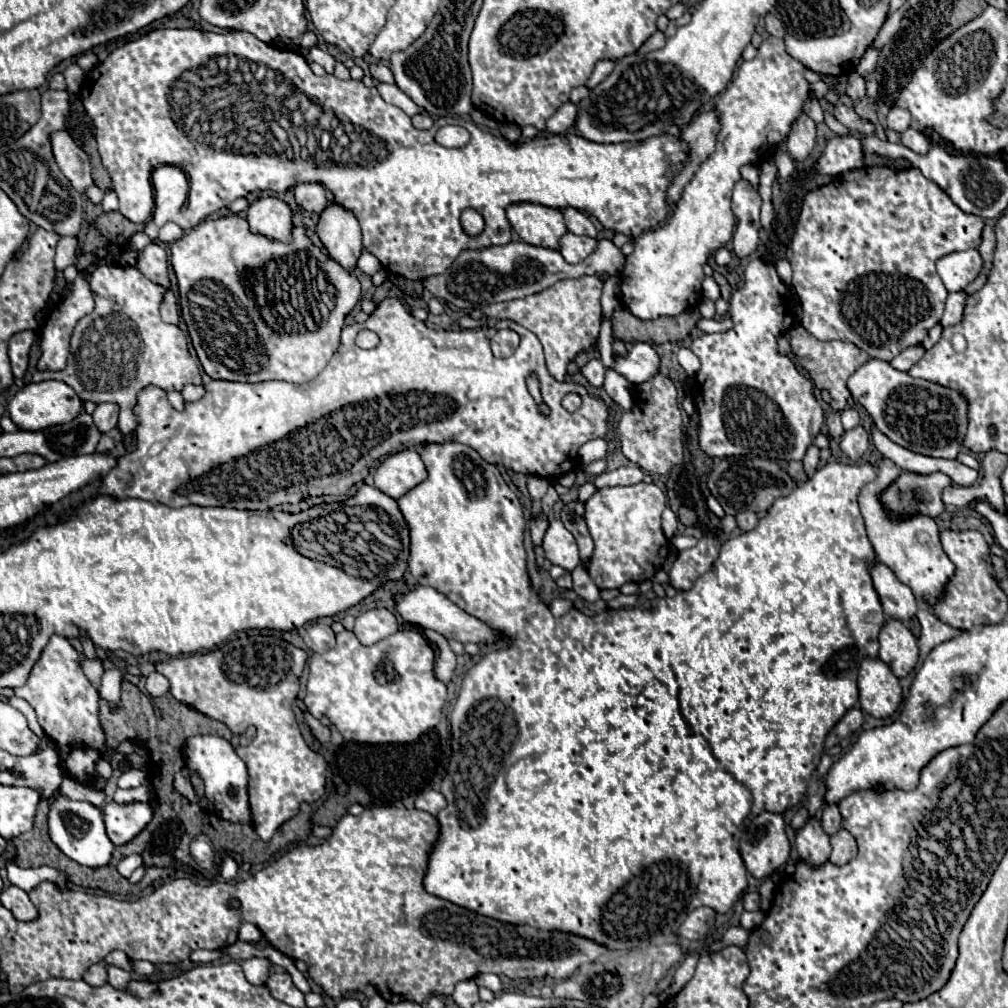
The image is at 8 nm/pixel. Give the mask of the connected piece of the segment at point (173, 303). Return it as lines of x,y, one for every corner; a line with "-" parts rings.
167,291
163,303
161,303
161,319
165,323
171,323
171,325
177,325
179,323
179,315
177,315
177,299
171,291

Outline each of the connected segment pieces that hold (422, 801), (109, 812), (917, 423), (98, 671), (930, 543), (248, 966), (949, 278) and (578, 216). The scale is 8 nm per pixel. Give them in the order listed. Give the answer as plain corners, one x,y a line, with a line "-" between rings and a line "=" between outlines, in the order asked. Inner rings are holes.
427,789
427,793
419,793
419,797
415,799
415,807
421,811
427,811
431,815
435,815
439,809
445,807
445,797
439,791
=
109,801
103,807
103,819
105,819
105,829
107,837
115,845
125,845
131,841
153,817
153,811
149,803
115,803
=
869,359
865,365
861,365
847,379
847,387
873,417
879,431
897,445
921,455
943,459
955,459
961,451
961,431
967,429
969,417
967,399
957,389
925,379
915,379
909,373
897,371
879,359
=
85,659
85,661
81,663
81,667
83,667
83,673
87,675
87,679
91,681
91,685
93,685
95,689
99,689
99,685
101,685
101,675
103,675
103,663
101,663
101,661
89,661
89,659
=
881,457
877,465
877,479
867,483
859,493
859,507
877,559
885,563
905,585
909,585
919,601
923,601
925,605
933,605
943,595
943,587
955,573
955,565
945,555
939,541
939,529
931,517
923,513
915,513
911,517
893,517
881,503
879,493
883,493
883,489
897,481
901,471
903,469
897,467
889,457
=
247,959
243,961
243,971
249,983
263,985
269,975
269,961
267,959
=
977,249
955,251
937,261
937,273
949,291
963,291
979,275
981,265
=
567,207
563,209
563,215
565,215
565,225
571,233
575,235
587,235
587,237
597,237
597,229
595,225
591,223
591,219
581,213
579,209
573,209
573,207

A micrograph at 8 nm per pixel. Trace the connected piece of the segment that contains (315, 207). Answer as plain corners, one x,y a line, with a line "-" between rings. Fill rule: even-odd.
299,183
293,187
293,193
305,211
321,213
327,205
327,191
319,183

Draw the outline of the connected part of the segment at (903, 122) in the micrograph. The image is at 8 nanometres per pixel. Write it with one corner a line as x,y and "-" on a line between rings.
893,107
887,115
887,125
889,125
889,129
903,133
911,125
911,113
907,113
907,109
903,109
903,107

